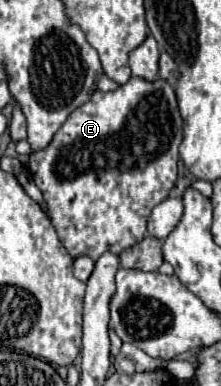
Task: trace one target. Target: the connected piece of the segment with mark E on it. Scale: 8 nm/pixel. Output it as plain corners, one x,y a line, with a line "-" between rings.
132,77
116,91
94,91
88,103
70,113
46,149
30,153
28,171
46,199
58,239
74,259
86,255
96,261
106,251
122,253
144,239
150,211
168,197
176,183
180,143
182,117
178,115
174,89
164,79
148,83

